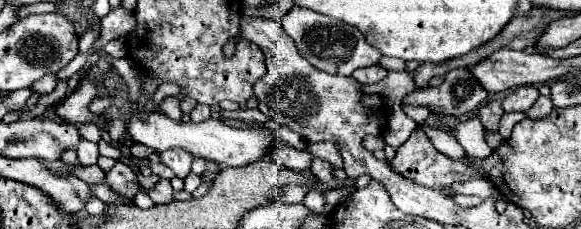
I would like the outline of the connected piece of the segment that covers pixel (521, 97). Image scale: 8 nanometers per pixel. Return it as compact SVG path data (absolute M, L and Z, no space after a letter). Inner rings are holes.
M520 86L512 94L502 100L504 112L526 112L538 98L538 90L534 86Z

